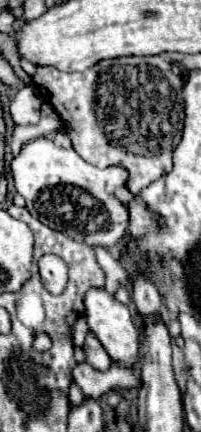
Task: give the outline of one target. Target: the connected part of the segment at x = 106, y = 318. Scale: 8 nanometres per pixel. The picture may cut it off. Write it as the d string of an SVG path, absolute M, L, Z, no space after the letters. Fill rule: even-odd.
M93 288L85 294L85 318L89 324L89 330L101 340L103 348L111 356L113 362L121 366L133 366L141 360L139 356L139 334L133 324L133 318L129 314L129 308L121 304L113 294L109 294L103 288Z

